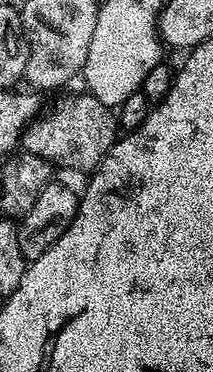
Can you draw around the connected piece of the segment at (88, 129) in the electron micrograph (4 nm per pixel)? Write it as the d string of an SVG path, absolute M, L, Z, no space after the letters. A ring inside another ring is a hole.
M80 93L59 99L57 107L49 115L46 113L34 118L21 134L20 149L26 154L34 154L52 162L57 168L70 166L73 170L85 170L84 172L96 170L117 141L119 127L110 107L95 100L91 93Z

